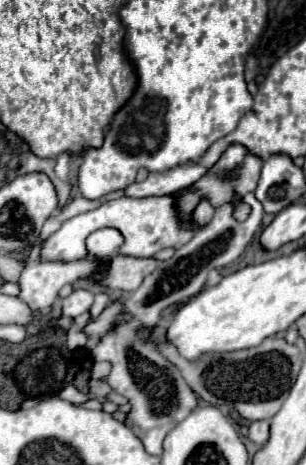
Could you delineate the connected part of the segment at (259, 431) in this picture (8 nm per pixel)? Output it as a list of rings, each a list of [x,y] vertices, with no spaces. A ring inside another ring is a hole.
[[[255,420],[249,426],[249,434],[247,438],[255,444],[265,444],[269,438],[269,420]]]

